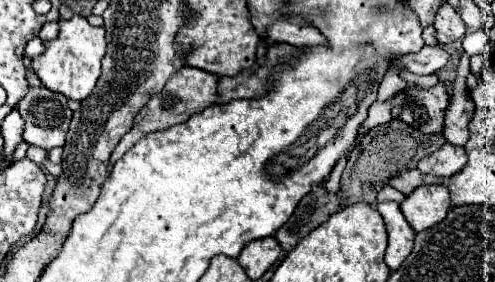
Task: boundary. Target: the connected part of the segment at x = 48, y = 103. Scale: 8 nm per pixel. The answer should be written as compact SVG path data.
M29 88L27 96L17 104L25 118L23 138L31 146L51 150L65 144L65 134L71 122L67 98L47 88Z

